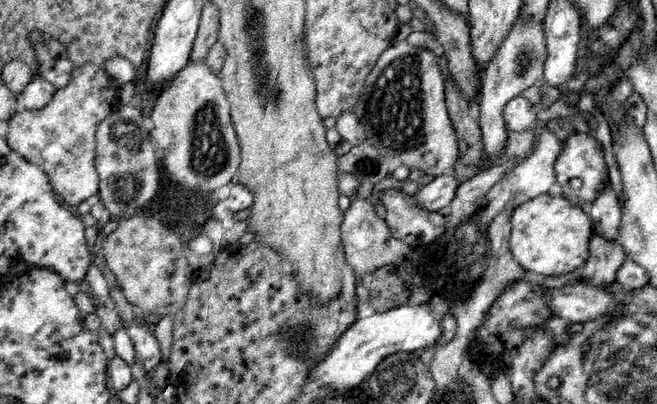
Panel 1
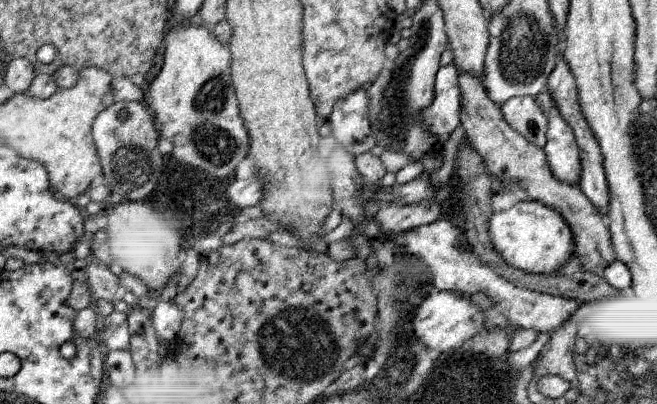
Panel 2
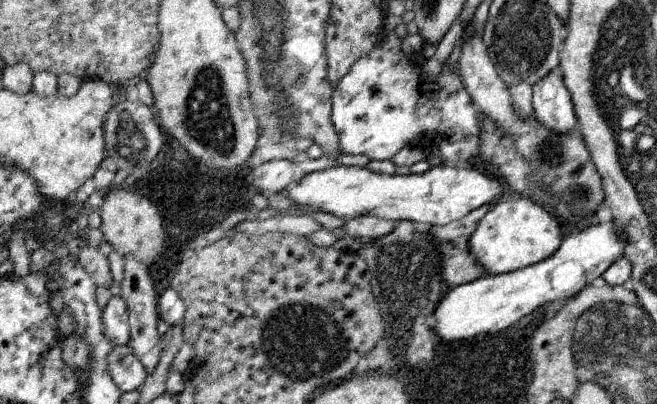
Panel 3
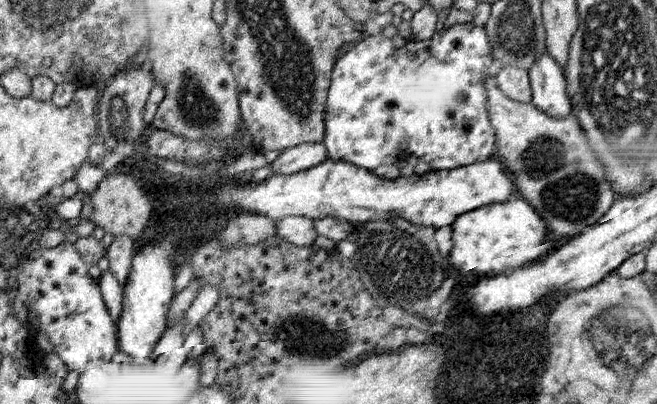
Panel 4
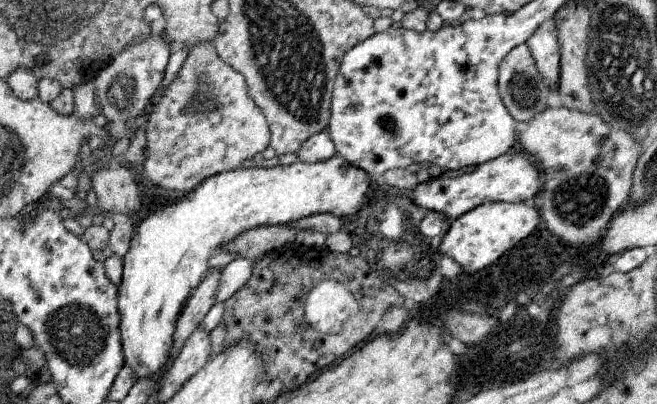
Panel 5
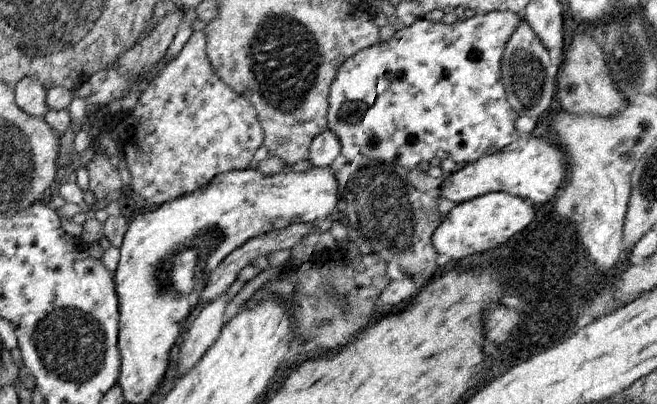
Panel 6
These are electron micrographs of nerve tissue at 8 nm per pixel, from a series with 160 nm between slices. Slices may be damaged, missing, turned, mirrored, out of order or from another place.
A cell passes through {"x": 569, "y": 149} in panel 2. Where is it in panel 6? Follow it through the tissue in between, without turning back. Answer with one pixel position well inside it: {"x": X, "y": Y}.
{"x": 544, "y": 14}

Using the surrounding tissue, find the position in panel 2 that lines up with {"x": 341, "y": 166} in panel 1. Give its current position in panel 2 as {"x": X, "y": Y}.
{"x": 338, "y": 172}

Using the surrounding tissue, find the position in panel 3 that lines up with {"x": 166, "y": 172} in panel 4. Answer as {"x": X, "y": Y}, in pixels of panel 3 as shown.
{"x": 172, "y": 170}

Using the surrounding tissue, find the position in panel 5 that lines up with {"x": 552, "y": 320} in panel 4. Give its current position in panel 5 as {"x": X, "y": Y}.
{"x": 546, "y": 322}

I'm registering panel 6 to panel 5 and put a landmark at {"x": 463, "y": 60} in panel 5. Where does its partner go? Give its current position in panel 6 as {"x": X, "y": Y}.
{"x": 466, "y": 54}

